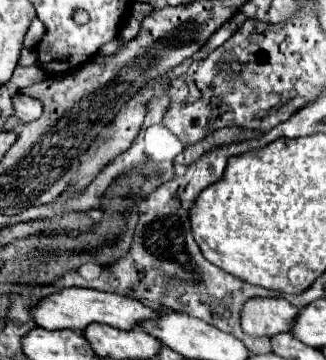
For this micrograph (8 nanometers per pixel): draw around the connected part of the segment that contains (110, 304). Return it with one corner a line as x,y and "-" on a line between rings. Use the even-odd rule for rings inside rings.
64,288
58,294
52,294
50,300
42,300
34,310
32,318
38,326
46,330
86,330
88,324
108,324
120,330
132,330
140,326
144,320
154,320
158,318
158,310
142,304
136,298
130,296
120,296
120,294
110,294
110,292
100,292
100,290
86,290
86,288

